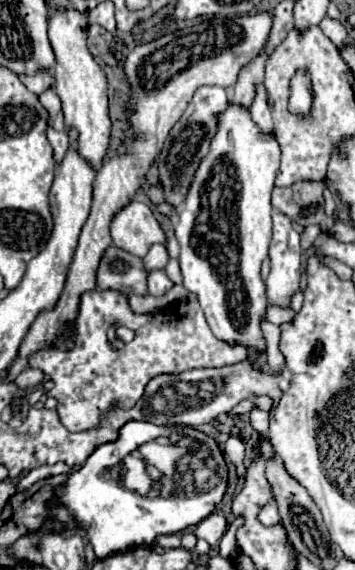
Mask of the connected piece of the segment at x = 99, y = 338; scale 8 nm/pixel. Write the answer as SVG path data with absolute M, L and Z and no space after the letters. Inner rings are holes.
M90 290L80 298L80 314L76 314L76 346L72 350L56 350L56 346L48 346L48 350L40 350L40 354L32 354L32 362L28 362L28 368L38 368L44 374L48 374L54 382L48 396L58 401L57 412L62 418L62 424L70 432L82 432L90 430L98 424L100 412L108 410L114 400L118 400L118 406L128 410L132 408L142 396L146 384L160 374L180 374L184 370L194 368L220 368L226 364L236 364L248 356L248 350L244 346L228 346L228 342L220 342L210 326L206 324L204 312L200 310L200 304L196 300L190 300L190 312L180 314L176 310L176 320L172 318L172 312L154 312L154 314L138 314L130 308L130 300L126 294L120 294L120 290ZM110 326L128 326L134 330L134 340L124 344L124 348L116 348L108 342L108 328Z

